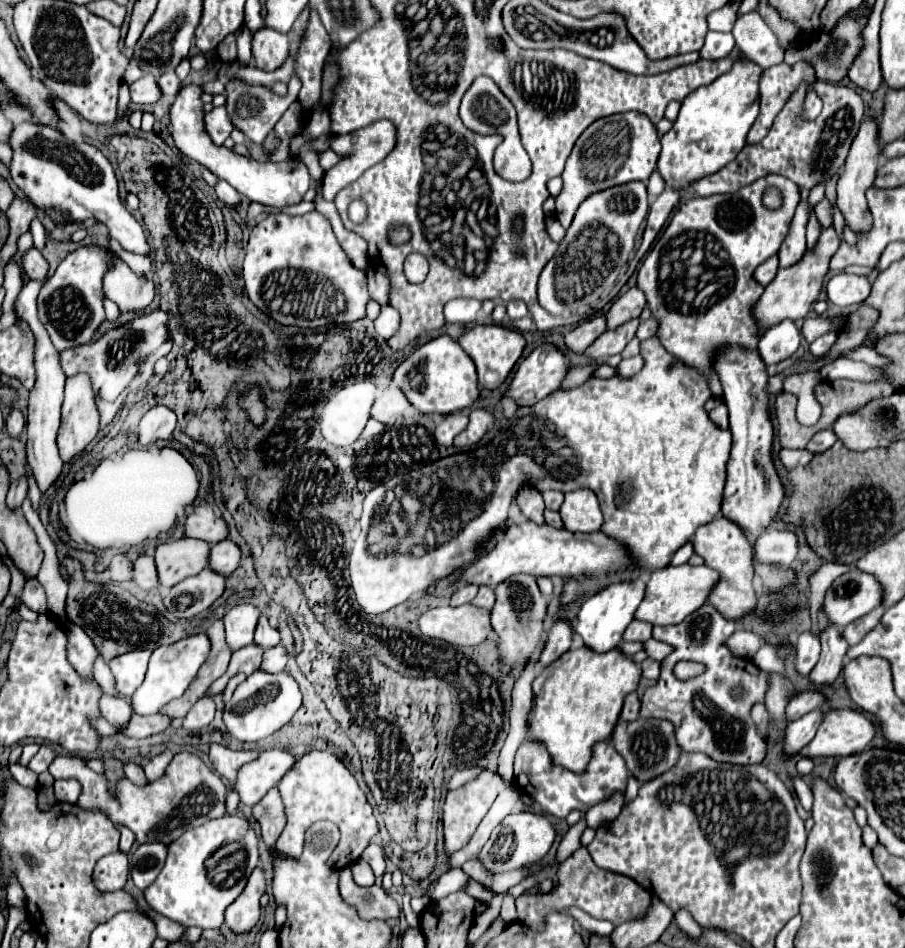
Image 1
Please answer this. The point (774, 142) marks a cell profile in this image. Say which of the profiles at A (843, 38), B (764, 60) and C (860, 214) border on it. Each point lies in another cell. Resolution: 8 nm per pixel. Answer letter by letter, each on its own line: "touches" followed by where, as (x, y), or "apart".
A: touches (829, 81)
B: apart
C: touches (850, 148)

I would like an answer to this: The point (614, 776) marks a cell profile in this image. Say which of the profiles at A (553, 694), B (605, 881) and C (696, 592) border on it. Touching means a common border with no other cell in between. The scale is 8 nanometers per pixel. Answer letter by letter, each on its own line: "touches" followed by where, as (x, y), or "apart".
A: touches (563, 765)
B: apart
C: apart

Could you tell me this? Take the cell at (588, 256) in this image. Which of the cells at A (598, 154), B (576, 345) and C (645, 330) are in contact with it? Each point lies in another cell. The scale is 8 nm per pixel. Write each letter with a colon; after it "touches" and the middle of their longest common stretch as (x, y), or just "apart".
A: touches (606, 188)
B: touches (588, 318)
C: apart

